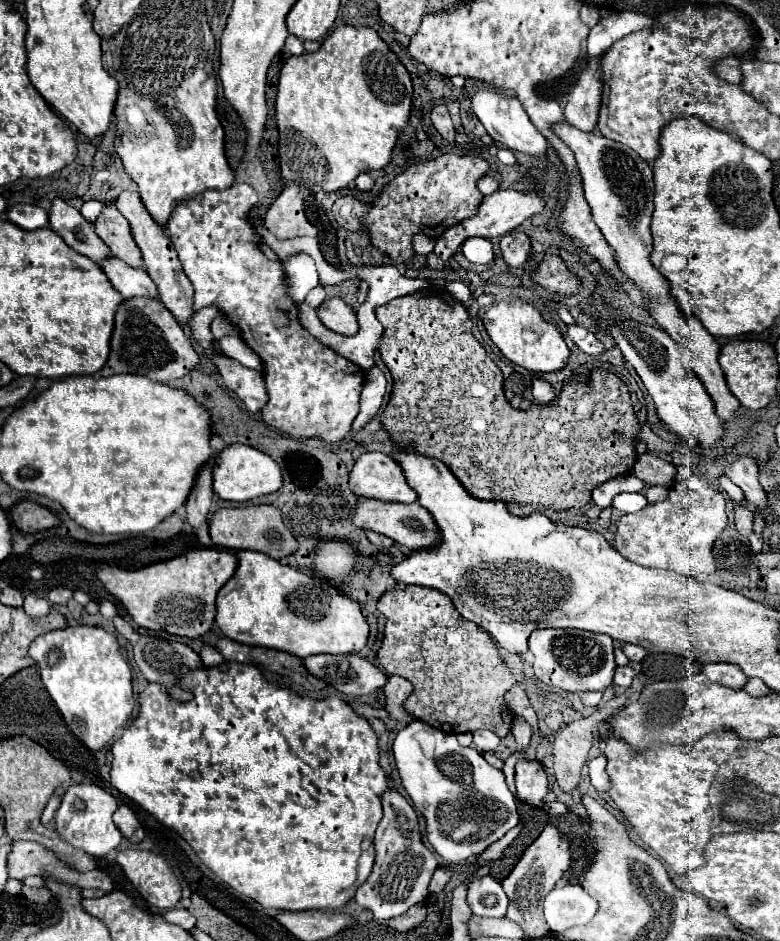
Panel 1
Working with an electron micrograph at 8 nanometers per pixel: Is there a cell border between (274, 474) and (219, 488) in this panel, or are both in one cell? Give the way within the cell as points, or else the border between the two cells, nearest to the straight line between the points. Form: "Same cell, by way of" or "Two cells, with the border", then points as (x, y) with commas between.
Same cell, by way of (247, 472)

